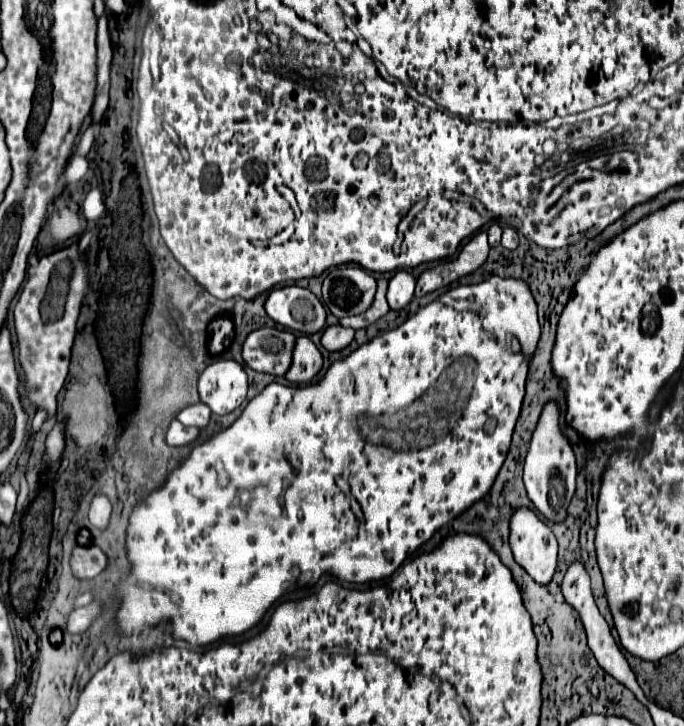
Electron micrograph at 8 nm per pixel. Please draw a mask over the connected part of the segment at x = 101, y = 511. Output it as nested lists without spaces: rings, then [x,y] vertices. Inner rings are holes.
[[[96,495],[90,505],[90,523],[98,529],[108,529],[112,515],[112,503],[104,495]]]

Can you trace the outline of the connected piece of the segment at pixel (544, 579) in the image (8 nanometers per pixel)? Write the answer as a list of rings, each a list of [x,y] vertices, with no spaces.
[[[520,507],[510,519],[510,547],[518,565],[526,569],[526,573],[540,585],[548,585],[556,573],[556,557],[558,557],[558,543],[552,535],[550,527],[536,517],[534,511]]]

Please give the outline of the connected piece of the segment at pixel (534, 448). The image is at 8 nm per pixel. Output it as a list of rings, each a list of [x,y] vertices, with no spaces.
[[[548,403],[540,415],[538,427],[532,435],[532,443],[524,463],[524,485],[534,507],[552,523],[562,523],[568,517],[568,507],[576,491],[576,461],[568,439],[558,427],[558,407]]]

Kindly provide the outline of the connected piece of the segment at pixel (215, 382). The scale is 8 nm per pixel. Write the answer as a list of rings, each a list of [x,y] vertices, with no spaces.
[[[220,359],[202,371],[198,391],[202,403],[206,403],[212,413],[228,415],[244,403],[248,393],[248,375],[238,361]]]

